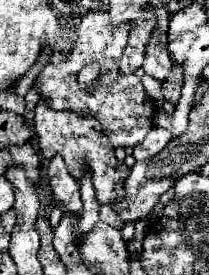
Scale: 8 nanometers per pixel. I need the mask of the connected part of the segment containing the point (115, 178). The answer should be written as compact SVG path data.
M39 100L39 104L35 106L35 118L33 120L35 120L35 132L39 136L41 154L47 160L51 160L55 154L61 154L69 172L77 180L81 180L81 176L85 172L89 172L93 186L95 186L95 192L97 192L97 200L101 204L111 204L119 198L115 188L119 184L125 184L131 168L125 162L119 162L115 158L113 146L109 144L109 138L101 132L95 118L83 116L77 112L55 112L45 104L45 100Z

